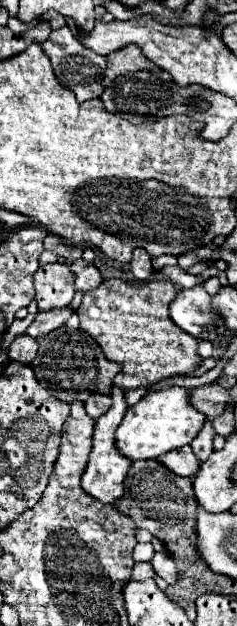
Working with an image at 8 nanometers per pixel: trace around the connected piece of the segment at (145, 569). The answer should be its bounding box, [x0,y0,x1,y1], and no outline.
[132,562,156,580]

